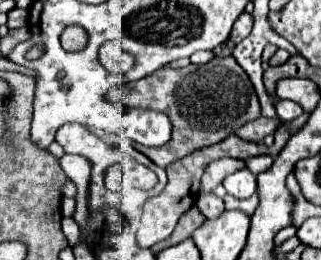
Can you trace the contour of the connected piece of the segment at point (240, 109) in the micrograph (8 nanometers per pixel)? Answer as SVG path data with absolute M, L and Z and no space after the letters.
M233 57L211 59L205 65L187 65L183 69L159 69L139 81L125 83L107 91L107 99L121 103L129 109L155 109L171 119L171 139L161 147L145 147L135 143L137 151L147 155L155 165L167 167L169 163L189 155L193 149L213 145L229 137L243 123L261 115L255 89Z

